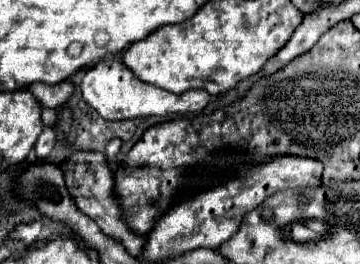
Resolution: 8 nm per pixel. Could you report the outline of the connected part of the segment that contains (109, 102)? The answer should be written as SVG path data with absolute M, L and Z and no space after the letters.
M102 60L86 70L80 84L82 98L104 118L104 120L128 120L140 116L166 116L166 114L194 114L202 112L210 94L206 90L190 90L184 94L172 94L152 84L142 84L120 60Z

